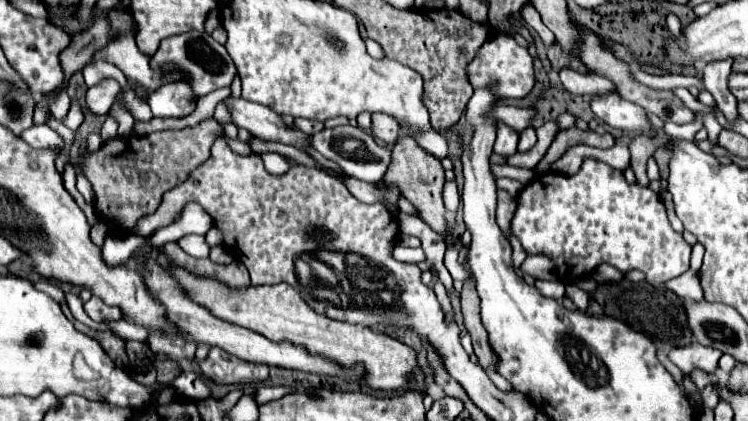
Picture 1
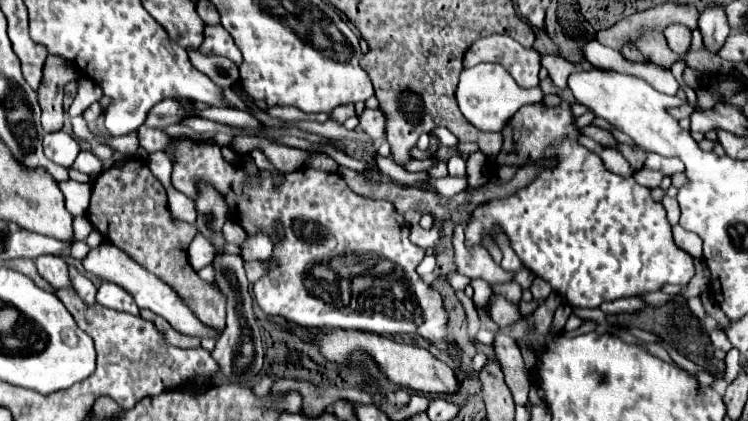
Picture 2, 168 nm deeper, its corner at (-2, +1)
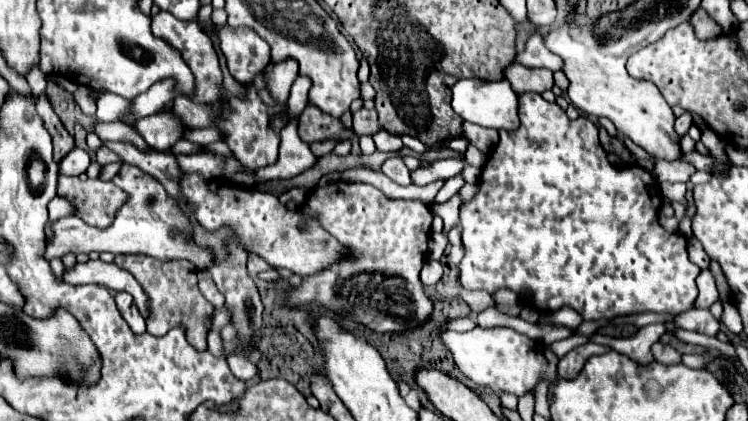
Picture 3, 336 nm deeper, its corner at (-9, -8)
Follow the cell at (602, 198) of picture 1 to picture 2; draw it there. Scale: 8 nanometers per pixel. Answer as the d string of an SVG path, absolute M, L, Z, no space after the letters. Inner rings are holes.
M541 102L521 108L503 128L503 152L489 162L489 166L493 170L503 164L523 166L525 162L551 156L559 156L559 164L543 170L535 182L517 190L511 198L491 200L485 206L477 206L467 228L467 246L479 244L483 230L489 234L493 226L501 226L521 262L527 264L535 276L547 280L557 294L577 308L597 308L601 302L659 290L663 284L685 286L695 274L693 258L673 242L671 224L663 204L655 202L649 188L639 186L633 178L609 172L595 152L577 144L577 136L579 130L573 126L573 114L565 102L555 108L545 108ZM569 134L575 134L575 138L565 140Z

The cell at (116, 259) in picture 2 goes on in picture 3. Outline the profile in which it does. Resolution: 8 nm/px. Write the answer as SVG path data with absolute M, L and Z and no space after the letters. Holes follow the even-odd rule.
M86 261L86 263L76 263L72 269L64 269L62 281L72 283L72 285L86 285L86 283L96 283L102 285L110 291L126 291L134 297L140 313L148 317L148 297L138 285L138 281L124 269L120 269L114 263L104 263L104 261Z

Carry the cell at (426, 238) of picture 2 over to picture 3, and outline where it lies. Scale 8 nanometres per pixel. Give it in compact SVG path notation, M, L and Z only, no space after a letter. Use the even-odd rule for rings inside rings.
M458 194L454 195L453 198L442 204L432 204L431 209L434 215L442 218L444 227L443 233L448 234L451 228L459 222L459 209L462 201Z

